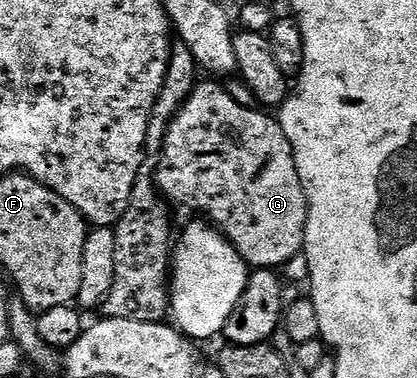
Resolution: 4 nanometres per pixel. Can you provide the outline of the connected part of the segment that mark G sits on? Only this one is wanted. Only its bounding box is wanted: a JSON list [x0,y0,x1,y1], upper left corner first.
[156,81,306,269]

